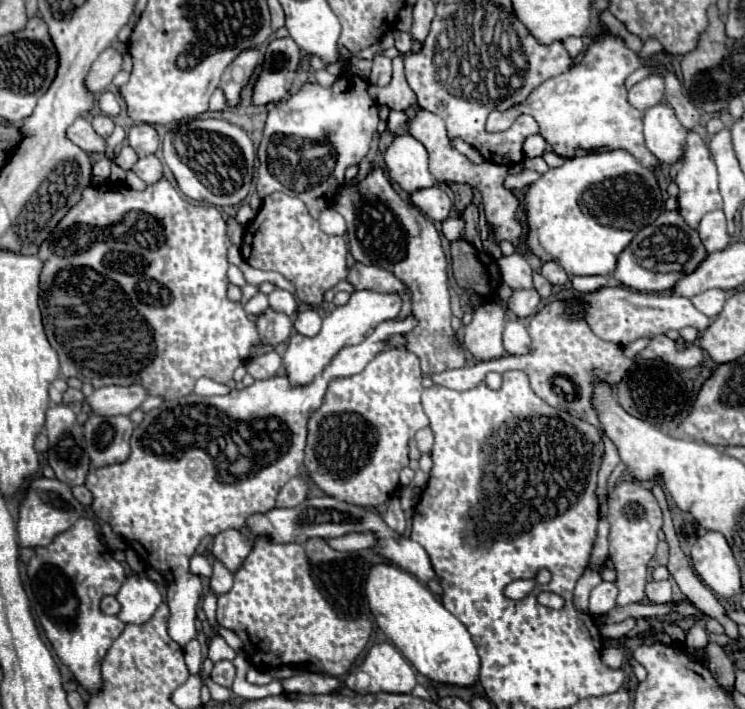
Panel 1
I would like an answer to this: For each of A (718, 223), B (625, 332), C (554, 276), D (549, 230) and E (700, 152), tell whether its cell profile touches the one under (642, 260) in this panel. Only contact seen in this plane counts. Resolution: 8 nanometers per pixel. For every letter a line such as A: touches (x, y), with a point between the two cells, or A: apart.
A: touches (702, 241)
B: touches (642, 290)
C: apart
D: touches (631, 241)
E: touches (685, 220)

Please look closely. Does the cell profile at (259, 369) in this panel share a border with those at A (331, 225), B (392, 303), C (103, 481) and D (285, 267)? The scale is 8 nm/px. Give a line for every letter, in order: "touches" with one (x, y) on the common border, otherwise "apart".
A: apart
B: touches (281, 362)
C: touches (267, 378)
D: apart

